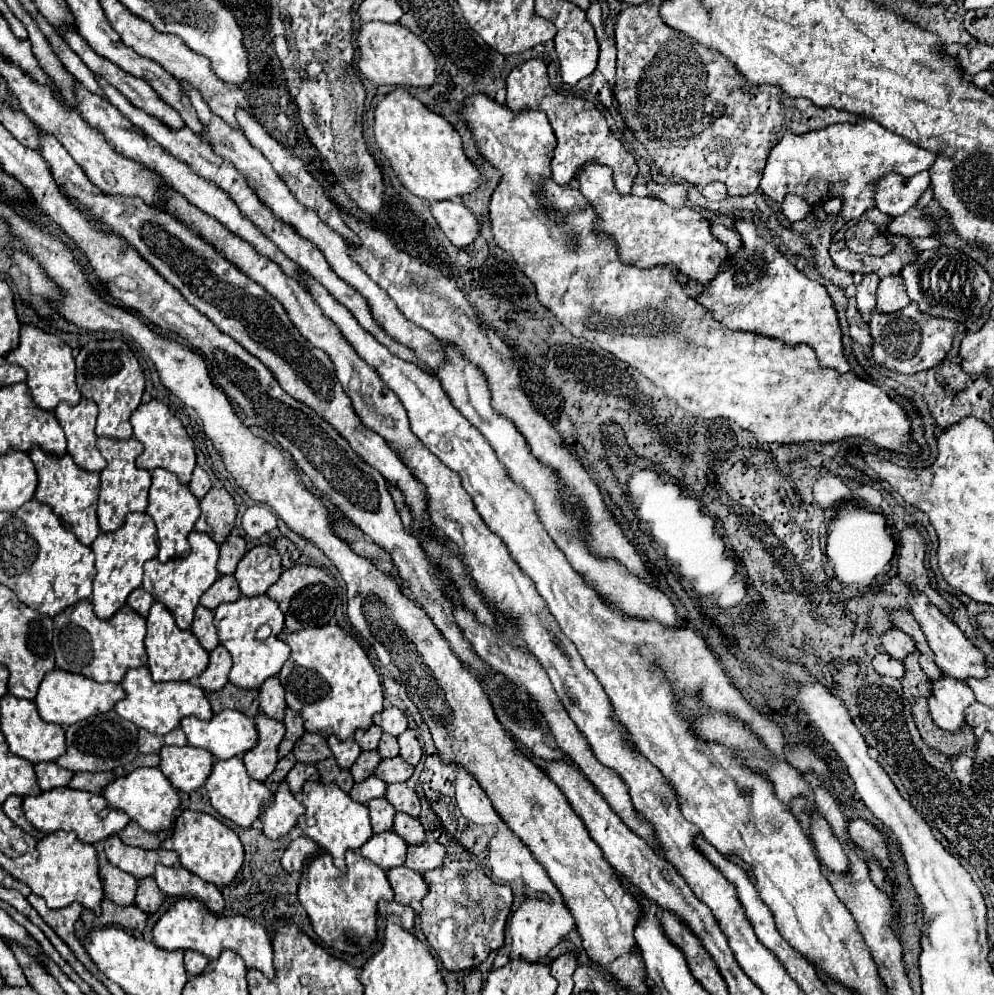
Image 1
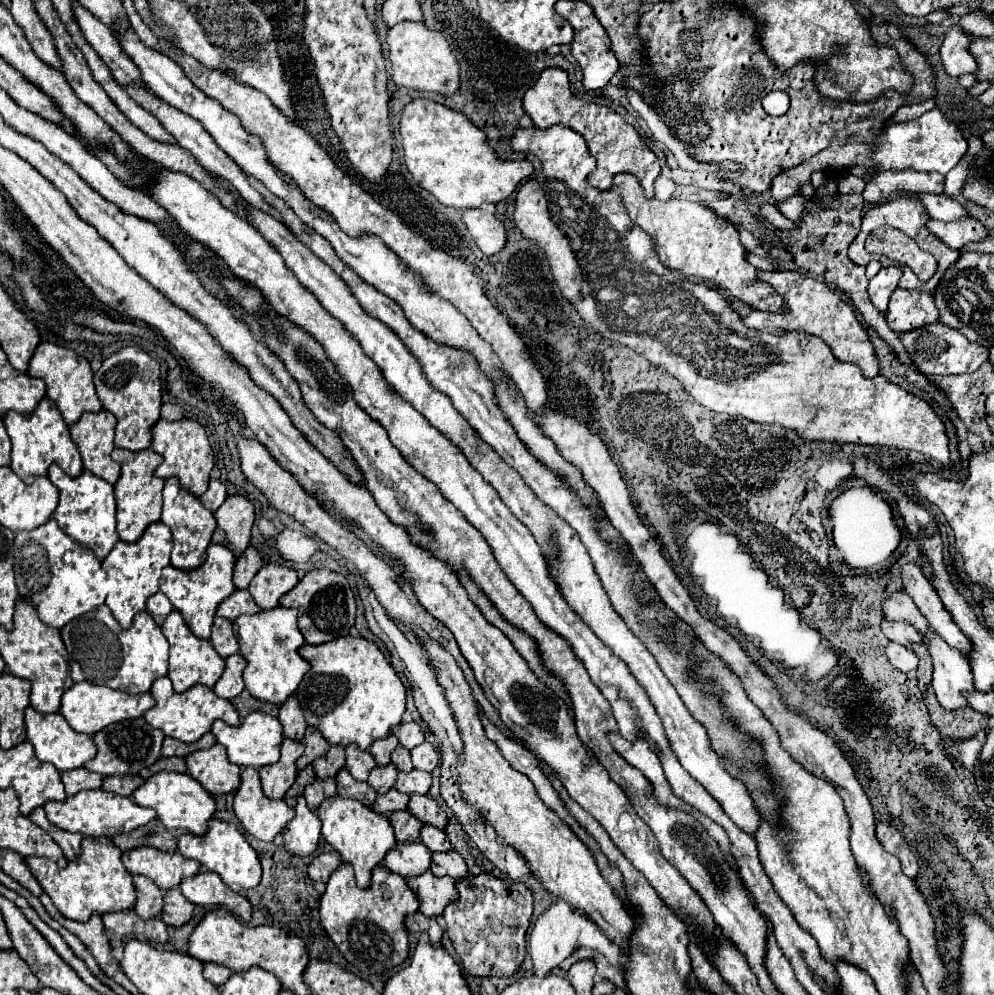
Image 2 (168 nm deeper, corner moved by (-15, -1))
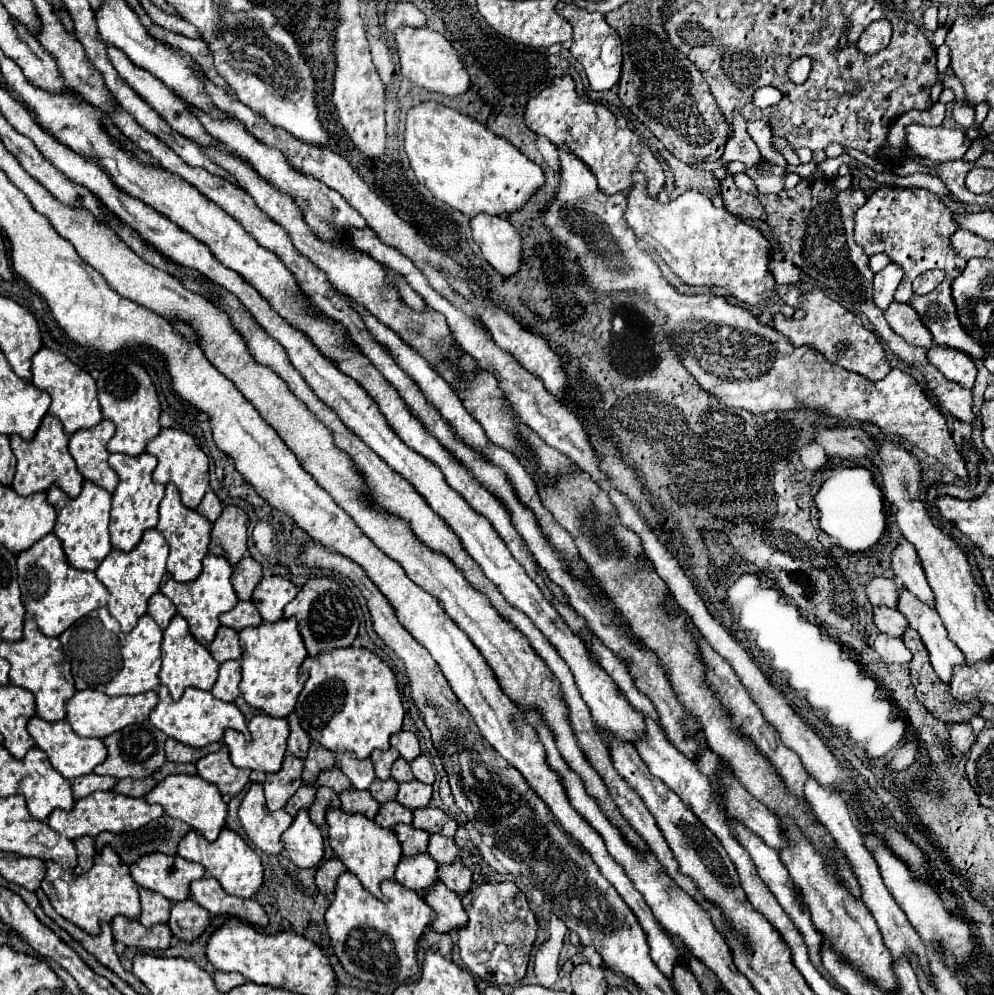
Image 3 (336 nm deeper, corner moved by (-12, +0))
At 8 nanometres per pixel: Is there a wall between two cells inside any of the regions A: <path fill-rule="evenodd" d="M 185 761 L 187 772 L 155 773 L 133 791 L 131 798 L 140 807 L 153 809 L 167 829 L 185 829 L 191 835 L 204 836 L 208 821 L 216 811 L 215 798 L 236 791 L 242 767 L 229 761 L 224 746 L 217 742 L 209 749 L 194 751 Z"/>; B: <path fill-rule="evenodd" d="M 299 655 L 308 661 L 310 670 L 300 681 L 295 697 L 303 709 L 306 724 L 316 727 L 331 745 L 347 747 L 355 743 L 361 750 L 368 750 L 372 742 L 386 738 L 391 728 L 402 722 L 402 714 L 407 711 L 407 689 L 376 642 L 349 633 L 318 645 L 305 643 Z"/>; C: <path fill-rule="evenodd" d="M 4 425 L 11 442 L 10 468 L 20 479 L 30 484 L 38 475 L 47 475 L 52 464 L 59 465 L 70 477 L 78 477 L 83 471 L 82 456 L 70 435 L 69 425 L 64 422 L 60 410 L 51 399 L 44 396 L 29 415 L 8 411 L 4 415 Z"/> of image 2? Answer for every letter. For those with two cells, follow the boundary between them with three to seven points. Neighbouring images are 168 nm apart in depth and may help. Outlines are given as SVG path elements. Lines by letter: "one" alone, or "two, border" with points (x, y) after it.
A: two, border (186, 772), (200, 784), (214, 798)
B: one
C: one

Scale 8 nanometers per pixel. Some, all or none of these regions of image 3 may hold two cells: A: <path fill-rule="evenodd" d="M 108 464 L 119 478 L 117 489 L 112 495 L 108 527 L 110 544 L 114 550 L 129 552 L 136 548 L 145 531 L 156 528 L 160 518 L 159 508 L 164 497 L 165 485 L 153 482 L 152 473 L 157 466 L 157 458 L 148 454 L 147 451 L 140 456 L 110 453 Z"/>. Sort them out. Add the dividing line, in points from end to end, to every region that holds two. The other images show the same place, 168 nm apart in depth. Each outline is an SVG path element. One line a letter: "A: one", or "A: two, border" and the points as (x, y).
A: one

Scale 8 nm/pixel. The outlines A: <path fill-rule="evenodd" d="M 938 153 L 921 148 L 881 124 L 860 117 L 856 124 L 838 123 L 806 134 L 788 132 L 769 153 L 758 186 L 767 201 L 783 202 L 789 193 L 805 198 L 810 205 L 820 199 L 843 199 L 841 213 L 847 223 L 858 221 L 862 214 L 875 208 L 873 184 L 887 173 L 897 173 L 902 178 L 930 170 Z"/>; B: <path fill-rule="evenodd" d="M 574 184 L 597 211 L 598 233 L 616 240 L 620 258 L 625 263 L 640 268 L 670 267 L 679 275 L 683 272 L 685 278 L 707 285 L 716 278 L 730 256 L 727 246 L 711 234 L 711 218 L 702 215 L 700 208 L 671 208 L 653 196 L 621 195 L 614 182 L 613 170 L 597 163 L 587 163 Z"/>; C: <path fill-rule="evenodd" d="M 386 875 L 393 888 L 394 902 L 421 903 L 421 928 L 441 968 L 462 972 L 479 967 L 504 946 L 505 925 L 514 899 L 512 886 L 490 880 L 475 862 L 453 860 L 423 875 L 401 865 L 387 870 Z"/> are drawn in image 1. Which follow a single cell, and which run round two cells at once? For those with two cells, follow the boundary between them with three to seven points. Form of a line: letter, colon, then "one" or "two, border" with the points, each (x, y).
A: one
B: one
C: two, border (423, 875), (428, 891), (420, 902)

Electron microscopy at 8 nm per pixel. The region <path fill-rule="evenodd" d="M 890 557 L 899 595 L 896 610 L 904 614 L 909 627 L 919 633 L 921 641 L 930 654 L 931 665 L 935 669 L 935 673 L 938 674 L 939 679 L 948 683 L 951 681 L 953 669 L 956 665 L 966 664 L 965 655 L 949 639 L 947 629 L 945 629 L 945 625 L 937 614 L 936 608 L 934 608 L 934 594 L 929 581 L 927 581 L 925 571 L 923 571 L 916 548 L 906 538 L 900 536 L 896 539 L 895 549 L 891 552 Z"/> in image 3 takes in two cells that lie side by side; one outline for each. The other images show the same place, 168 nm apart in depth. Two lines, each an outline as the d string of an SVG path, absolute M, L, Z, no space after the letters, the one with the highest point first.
M906 538L896 539L895 549L890 554L894 581L910 590L925 605L934 607L934 594L927 581L915 546Z
M897 584L897 590L899 598L897 600L896 610L899 610L901 614L905 615L907 623L912 630L917 631L921 636L921 641L926 646L930 654L930 661L935 673L938 674L938 678L943 682L948 683L951 681L953 669L956 665L966 664L965 655L958 646L949 639L947 629L943 624L939 614L937 614L936 608L925 605L919 598L911 593L910 590L906 590L902 584Z

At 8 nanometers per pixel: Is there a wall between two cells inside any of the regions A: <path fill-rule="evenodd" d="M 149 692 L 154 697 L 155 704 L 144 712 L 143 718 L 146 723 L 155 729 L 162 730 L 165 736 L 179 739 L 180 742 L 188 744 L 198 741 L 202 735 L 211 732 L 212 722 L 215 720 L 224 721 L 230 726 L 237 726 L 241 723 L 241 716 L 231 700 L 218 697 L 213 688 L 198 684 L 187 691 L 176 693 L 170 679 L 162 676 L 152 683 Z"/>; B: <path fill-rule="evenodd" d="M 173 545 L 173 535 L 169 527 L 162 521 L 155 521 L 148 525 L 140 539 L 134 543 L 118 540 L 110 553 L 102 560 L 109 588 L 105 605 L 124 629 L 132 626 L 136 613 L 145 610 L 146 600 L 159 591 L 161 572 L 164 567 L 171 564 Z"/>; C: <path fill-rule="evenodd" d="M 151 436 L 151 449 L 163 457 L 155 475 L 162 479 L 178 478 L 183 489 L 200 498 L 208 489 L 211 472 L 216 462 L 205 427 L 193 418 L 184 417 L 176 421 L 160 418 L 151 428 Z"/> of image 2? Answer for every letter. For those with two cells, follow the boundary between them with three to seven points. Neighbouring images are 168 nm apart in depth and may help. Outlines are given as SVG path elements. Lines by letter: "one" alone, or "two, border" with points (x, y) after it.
A: one
B: one
C: one

